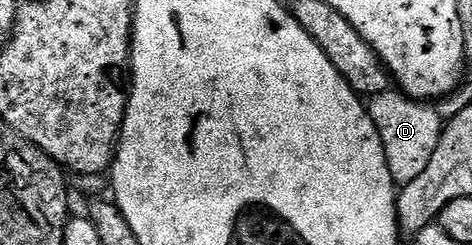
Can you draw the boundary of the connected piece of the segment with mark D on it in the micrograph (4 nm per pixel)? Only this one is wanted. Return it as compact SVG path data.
M389 90L371 97L366 107L382 138L382 150L386 150L386 162L393 180L400 186L414 182L414 178L426 170L434 150L438 150L442 121L435 107L422 100L411 100L399 90Z

